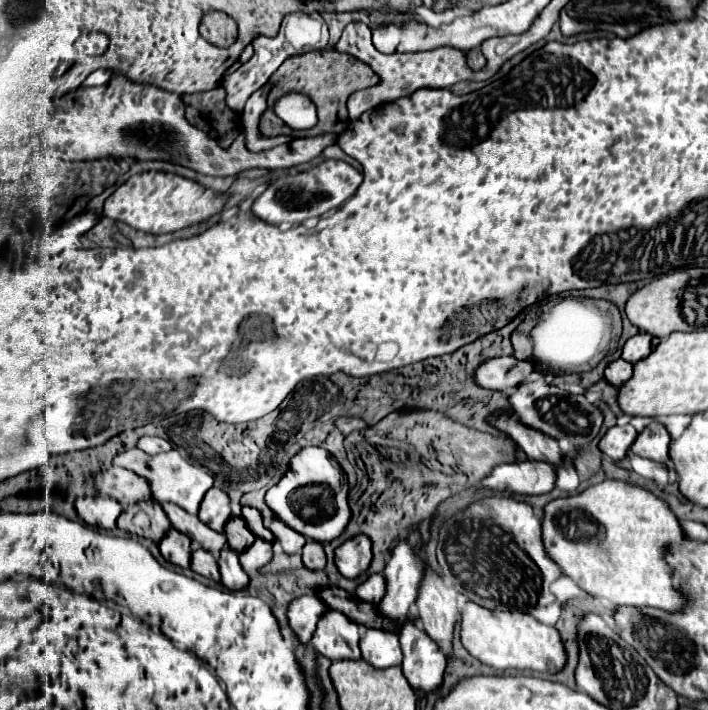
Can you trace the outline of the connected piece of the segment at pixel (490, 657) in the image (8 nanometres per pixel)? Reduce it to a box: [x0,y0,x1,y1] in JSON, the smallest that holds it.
[462,603,568,673]

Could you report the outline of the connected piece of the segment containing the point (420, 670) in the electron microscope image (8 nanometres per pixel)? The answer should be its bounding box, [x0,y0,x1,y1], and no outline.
[400,619,446,691]

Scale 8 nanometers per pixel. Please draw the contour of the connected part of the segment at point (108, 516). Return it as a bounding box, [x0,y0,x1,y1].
[76,497,122,531]

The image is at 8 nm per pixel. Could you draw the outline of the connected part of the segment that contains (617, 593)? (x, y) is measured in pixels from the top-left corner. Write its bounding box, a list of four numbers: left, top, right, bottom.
[544,481,688,613]

